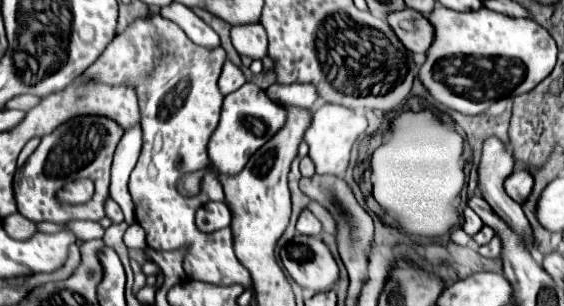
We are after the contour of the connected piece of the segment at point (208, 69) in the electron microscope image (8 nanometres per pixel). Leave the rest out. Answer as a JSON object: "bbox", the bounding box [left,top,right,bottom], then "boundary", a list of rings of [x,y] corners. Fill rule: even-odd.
{"bbox":[83,16,251,290],"boundary":[[[153,16],[149,20],[133,22],[123,34],[115,36],[113,42],[99,56],[99,60],[95,64],[91,64],[83,72],[83,76],[87,74],[93,80],[107,82],[107,84],[133,84],[137,90],[139,108],[141,108],[143,150],[141,150],[137,166],[131,172],[129,192],[131,192],[131,198],[135,204],[137,224],[147,234],[147,246],[153,250],[175,250],[179,246],[187,246],[187,254],[185,254],[187,258],[183,262],[183,268],[189,278],[213,282],[219,286],[241,284],[245,290],[249,290],[251,276],[235,258],[231,227],[203,233],[195,230],[195,222],[193,222],[199,206],[211,202],[211,200],[225,200],[225,194],[223,194],[223,188],[219,182],[219,172],[215,170],[215,166],[209,162],[209,156],[207,156],[207,144],[209,144],[211,132],[219,124],[219,114],[221,114],[221,104],[223,104],[223,94],[219,92],[219,86],[217,86],[217,78],[221,74],[223,62],[225,62],[223,48],[205,50],[205,48],[193,44],[175,22],[171,22],[163,16]],[[195,170],[207,170],[207,174],[201,180],[199,196],[185,198],[181,194],[175,194],[175,182],[185,172],[195,172]]]}

